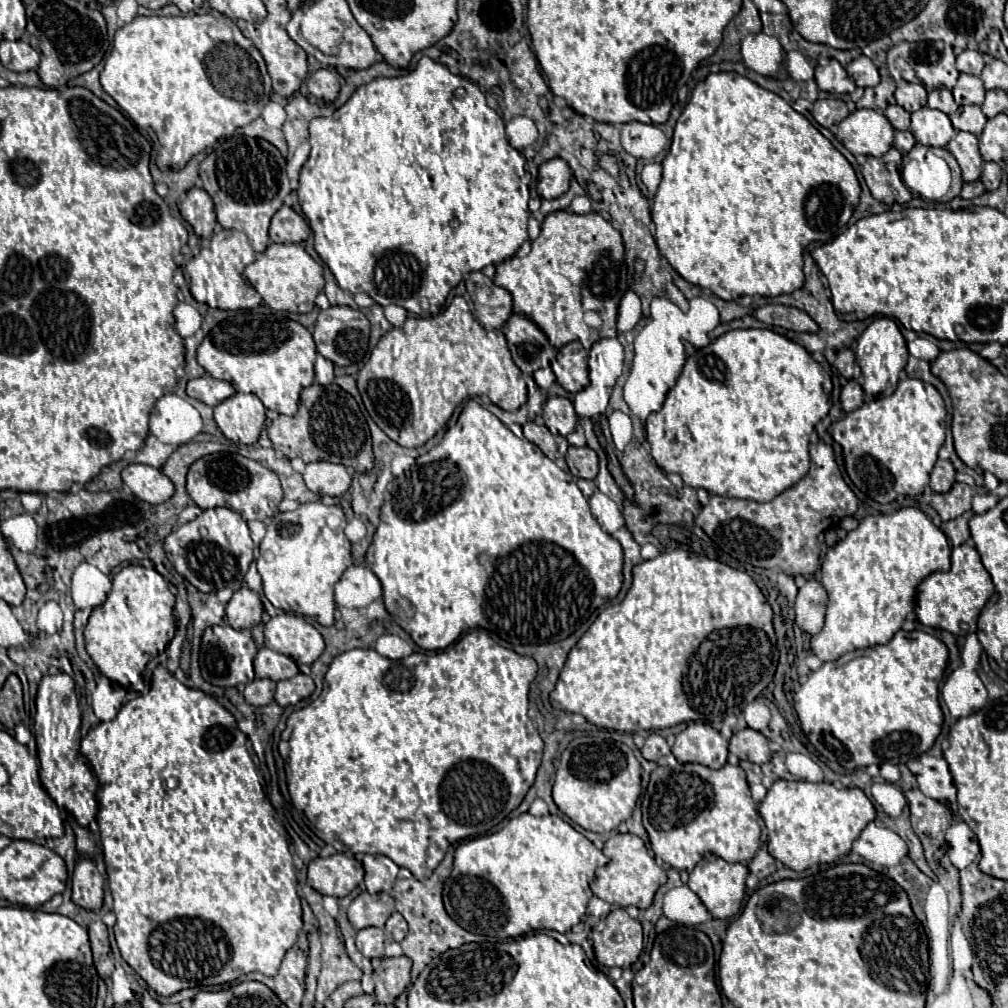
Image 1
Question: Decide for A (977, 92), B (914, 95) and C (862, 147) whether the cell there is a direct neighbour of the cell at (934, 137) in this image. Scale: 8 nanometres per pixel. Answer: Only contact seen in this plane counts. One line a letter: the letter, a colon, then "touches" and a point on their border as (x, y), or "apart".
A: apart
B: touches (919, 109)
C: apart

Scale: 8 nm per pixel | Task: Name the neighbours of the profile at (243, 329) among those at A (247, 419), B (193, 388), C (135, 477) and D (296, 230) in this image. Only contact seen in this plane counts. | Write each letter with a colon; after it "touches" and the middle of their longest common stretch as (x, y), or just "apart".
A: touches (255, 395)
B: touches (222, 379)
C: apart
D: apart

